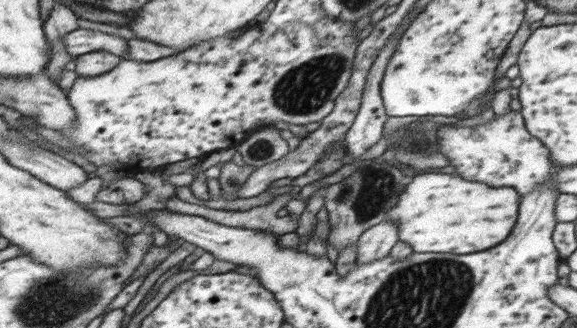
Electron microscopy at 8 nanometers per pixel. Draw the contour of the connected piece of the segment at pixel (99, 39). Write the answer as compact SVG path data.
M82 28L69 32L62 39L73 57L102 50L116 54L122 60L128 59L128 40L114 34Z

